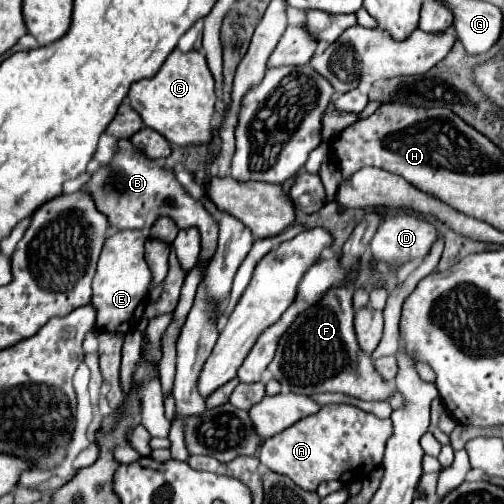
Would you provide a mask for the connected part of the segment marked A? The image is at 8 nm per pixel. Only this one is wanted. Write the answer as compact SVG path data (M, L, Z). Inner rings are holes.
M350 403L322 405L316 415L296 421L292 427L270 437L260 447L260 463L270 471L284 473L298 487L316 491L322 481L362 481L382 463L384 445L392 435L392 421L378 419Z

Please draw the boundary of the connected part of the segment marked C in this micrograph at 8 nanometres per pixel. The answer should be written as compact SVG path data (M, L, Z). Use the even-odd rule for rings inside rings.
M174 49L162 69L152 79L142 79L132 83L128 91L130 105L138 111L144 125L164 135L174 145L188 143L210 143L210 121L214 115L216 93L214 77L206 65L206 57L200 51L182 53Z

